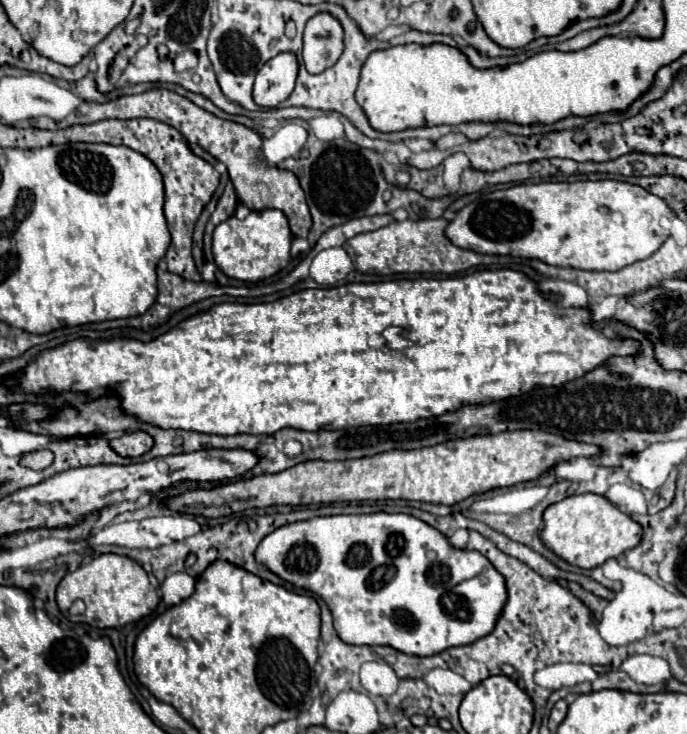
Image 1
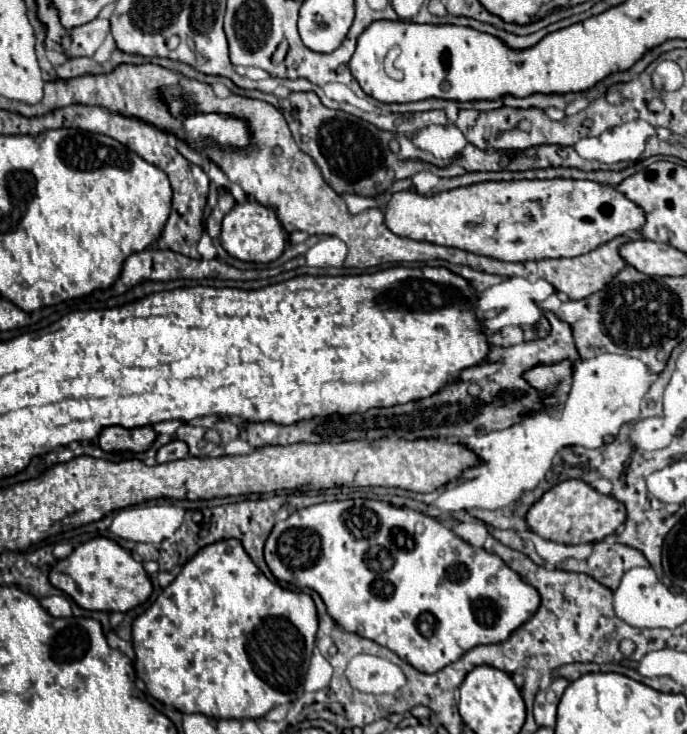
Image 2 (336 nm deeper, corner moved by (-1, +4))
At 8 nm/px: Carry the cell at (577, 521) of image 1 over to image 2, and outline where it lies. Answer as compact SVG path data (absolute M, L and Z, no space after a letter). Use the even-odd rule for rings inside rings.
M569 479L557 483L553 489L545 491L543 497L531 505L527 513L527 525L539 537L563 545L579 545L579 543L595 543L615 533L619 525L625 521L625 505L609 495L601 495L589 483L579 479Z

